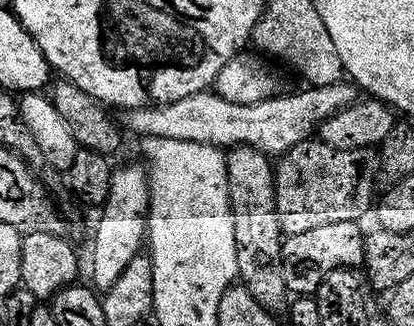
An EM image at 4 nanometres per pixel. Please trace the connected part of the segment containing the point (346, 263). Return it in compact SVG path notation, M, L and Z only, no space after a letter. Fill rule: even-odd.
M340 222L288 235L281 243L281 267L286 291L293 296L313 296L327 272L360 267L365 261L365 239L361 228L356 222Z

